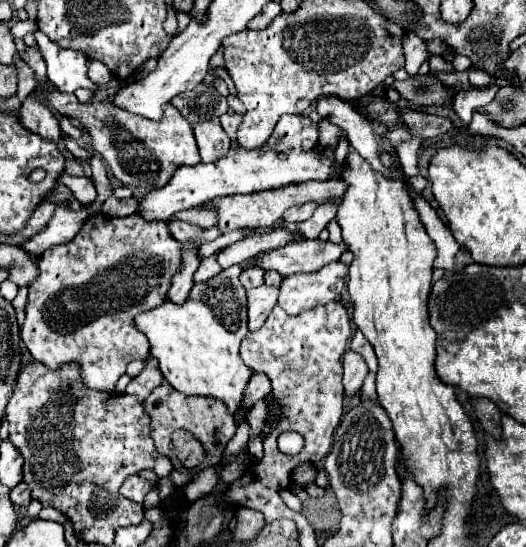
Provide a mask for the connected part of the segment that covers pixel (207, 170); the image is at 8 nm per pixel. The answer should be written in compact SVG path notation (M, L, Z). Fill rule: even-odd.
M240 113L222 115L220 123L224 131L230 133L230 139L232 139L232 147L228 155L214 163L198 163L192 167L182 167L174 173L174 177L168 181L166 187L154 189L142 195L138 199L138 215L144 221L168 221L178 211L198 207L204 201L212 201L216 197L278 189L278 187L308 181L308 179L326 181L334 171L334 155L322 157L312 153L312 147L316 147L316 125L306 115L280 117L270 141L260 149L250 149L250 151L242 149L236 143L236 129L242 123Z

